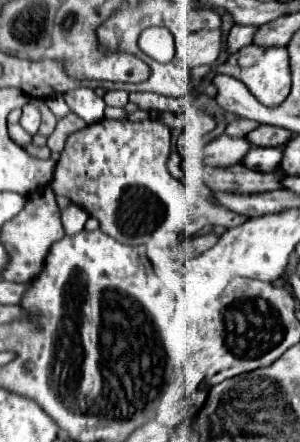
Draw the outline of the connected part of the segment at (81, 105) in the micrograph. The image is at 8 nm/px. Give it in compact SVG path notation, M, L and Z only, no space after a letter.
M78 87L72 89L64 95L64 101L68 103L70 111L76 113L78 117L82 117L88 125L96 123L100 119L104 119L104 101L88 87Z

